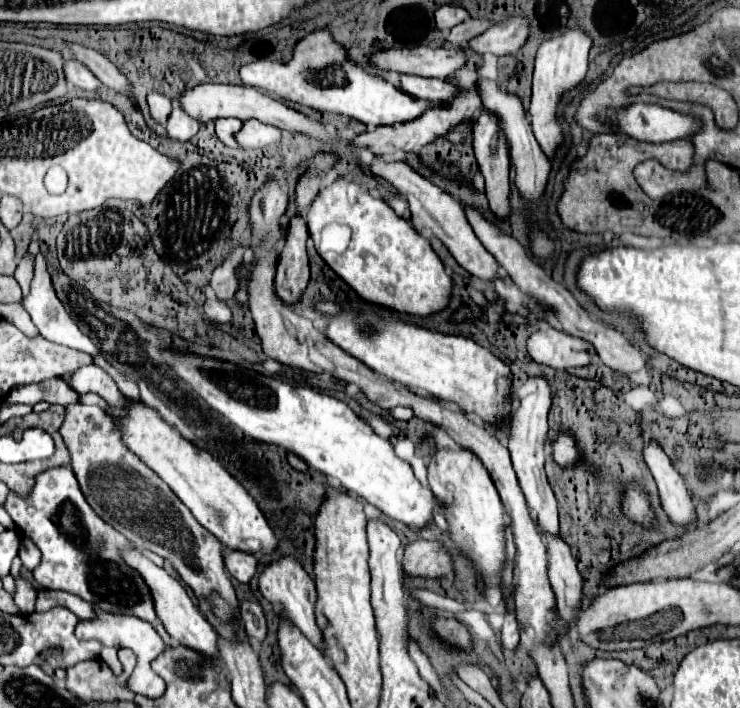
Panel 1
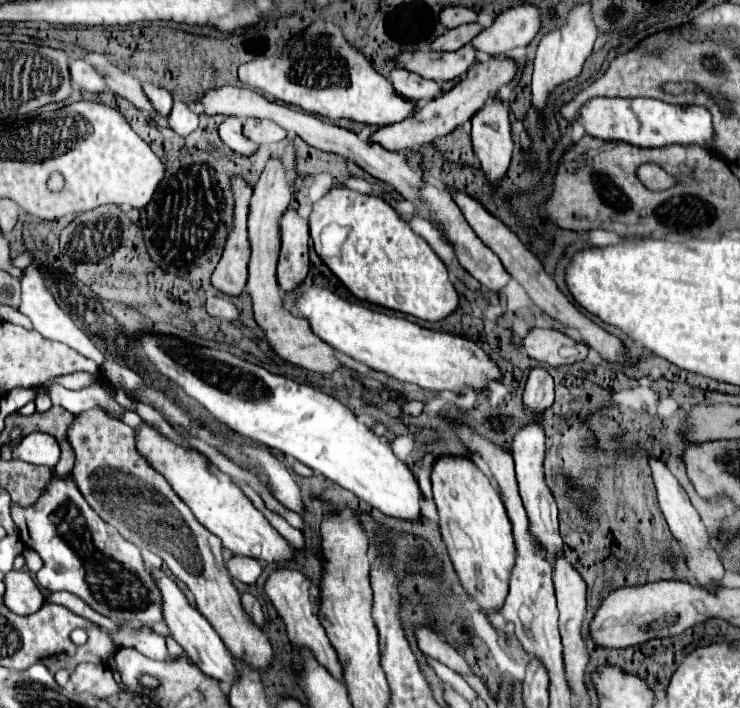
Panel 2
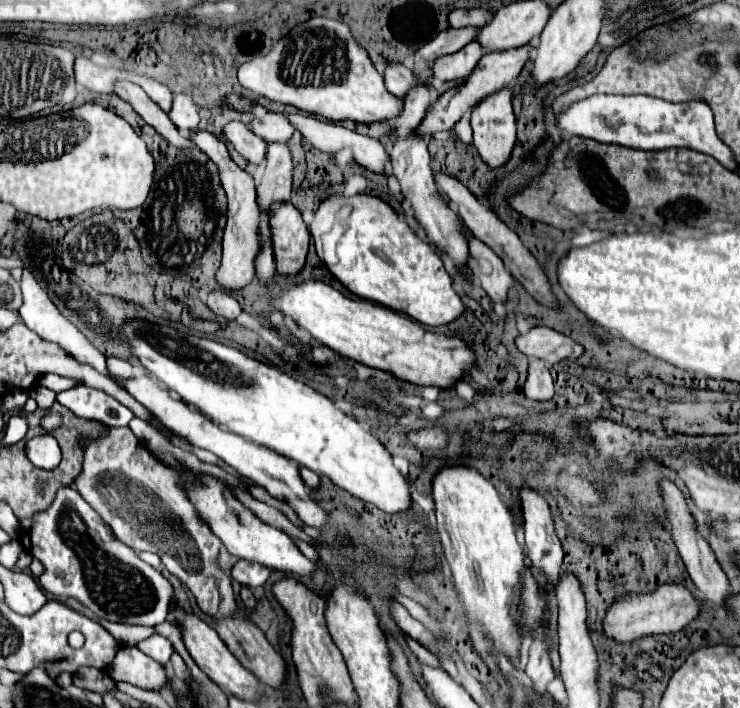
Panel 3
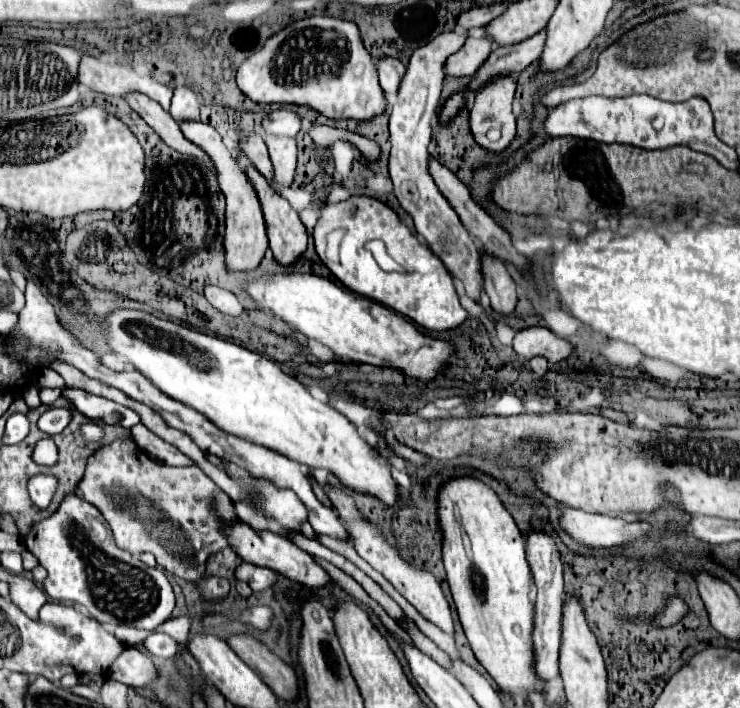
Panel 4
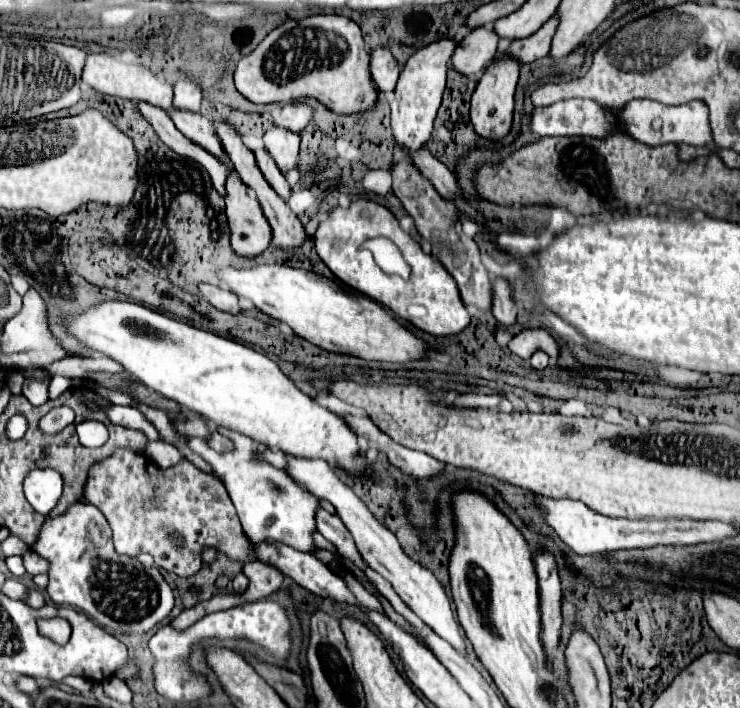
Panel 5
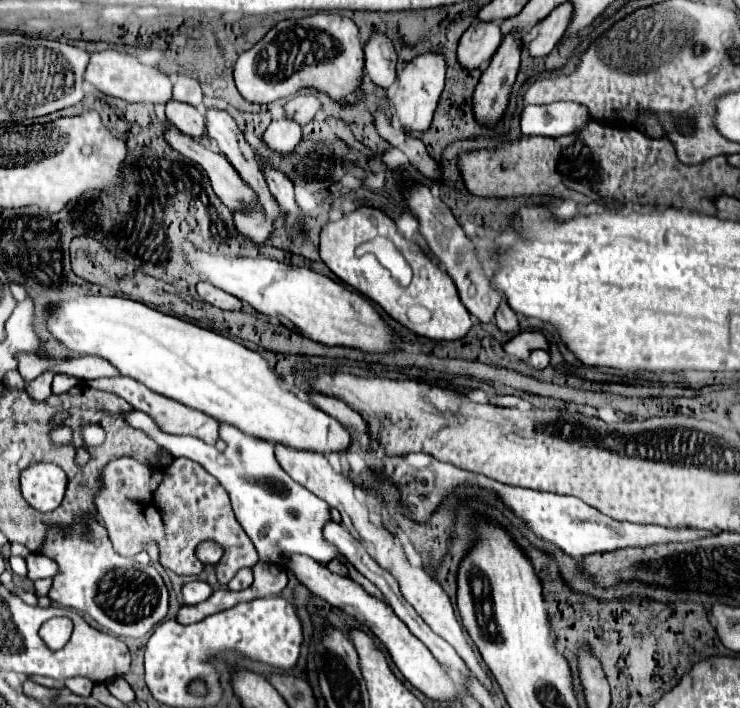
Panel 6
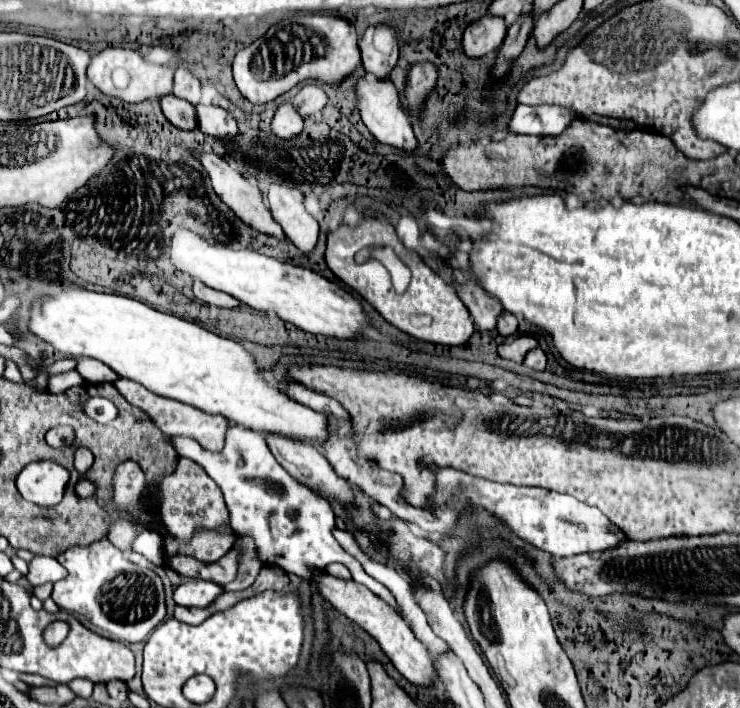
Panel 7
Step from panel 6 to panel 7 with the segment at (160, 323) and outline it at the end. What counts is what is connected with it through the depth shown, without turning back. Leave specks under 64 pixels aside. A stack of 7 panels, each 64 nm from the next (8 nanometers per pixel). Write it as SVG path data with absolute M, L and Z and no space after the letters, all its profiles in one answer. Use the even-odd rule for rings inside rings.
M68 288L56 294L38 296L36 300L32 300L26 328L32 336L54 346L54 350L62 352L64 356L96 358L104 362L106 366L110 366L118 376L130 378L158 396L176 398L184 404L196 406L210 414L222 414L230 422L242 424L246 428L284 434L284 436L300 438L306 442L324 442L328 436L326 416L310 408L304 408L302 404L290 400L278 388L268 386L258 376L258 366L254 364L254 358L250 356L250 352L246 352L238 342L212 334L194 322L182 320L172 314L158 312L138 300L132 300L120 294L100 294L100 292L84 290L84 288Z

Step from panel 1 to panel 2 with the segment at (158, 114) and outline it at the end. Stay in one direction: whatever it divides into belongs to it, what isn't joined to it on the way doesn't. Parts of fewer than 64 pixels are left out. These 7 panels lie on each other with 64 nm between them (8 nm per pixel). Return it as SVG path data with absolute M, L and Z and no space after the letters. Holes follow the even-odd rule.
M150 82L144 84L144 92L146 92L148 100L152 102L152 106L158 110L158 114L168 116L168 112L172 110L172 94L160 86L150 84Z

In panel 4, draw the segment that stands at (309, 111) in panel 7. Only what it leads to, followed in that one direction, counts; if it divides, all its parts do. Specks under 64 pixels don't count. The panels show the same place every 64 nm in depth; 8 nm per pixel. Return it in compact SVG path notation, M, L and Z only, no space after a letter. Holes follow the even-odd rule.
M276 110L264 118L264 128L278 136L296 136L302 128L302 116L294 110Z

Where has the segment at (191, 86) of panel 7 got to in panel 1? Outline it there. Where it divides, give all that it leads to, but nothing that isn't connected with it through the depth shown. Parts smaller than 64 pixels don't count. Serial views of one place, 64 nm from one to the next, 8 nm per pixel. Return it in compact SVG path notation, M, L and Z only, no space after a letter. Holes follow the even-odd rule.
M178 104L174 106L170 118L168 118L168 124L166 124L166 132L170 138L174 140L180 140L180 142L186 142L190 140L196 132L198 132L198 122L192 120L192 116L188 116Z

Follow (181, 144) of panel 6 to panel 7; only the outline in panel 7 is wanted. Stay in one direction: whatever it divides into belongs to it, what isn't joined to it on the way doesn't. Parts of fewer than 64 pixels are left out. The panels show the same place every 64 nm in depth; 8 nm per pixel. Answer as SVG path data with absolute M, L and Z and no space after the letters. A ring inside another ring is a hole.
M204 152L204 154L200 154L200 160L202 160L204 168L208 170L208 174L210 174L210 178L212 178L214 190L216 190L218 196L236 212L238 218L242 218L244 222L252 224L252 228L260 230L262 234L268 234L268 236L278 238L278 240L286 238L286 234L284 234L284 230L280 228L280 224L276 224L276 220L272 220L272 214L268 212L268 206L266 206L266 200L264 200L264 194L262 194L262 190L256 186L254 180L244 180L236 170L232 170L232 168L230 168L224 160L220 160L220 156L216 156L216 154L206 154L206 152Z

